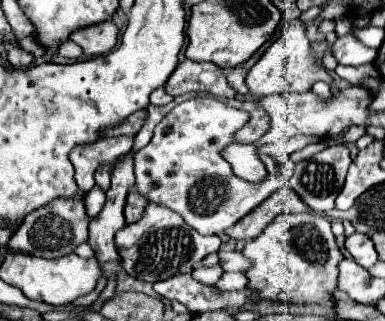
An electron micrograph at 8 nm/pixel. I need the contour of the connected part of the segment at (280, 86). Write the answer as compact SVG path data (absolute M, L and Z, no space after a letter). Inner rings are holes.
M301 19L289 21L283 35L263 53L263 57L247 73L247 87L253 93L253 97L265 97L273 93L293 93L293 91L301 93L309 91L317 81L325 81L327 85L331 85L333 77L329 75L329 71L325 71L321 65L315 63L309 45L311 43L305 35L305 23Z

